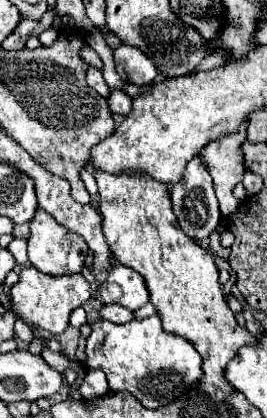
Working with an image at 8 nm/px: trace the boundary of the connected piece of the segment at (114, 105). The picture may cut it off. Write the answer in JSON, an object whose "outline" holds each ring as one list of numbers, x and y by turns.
{"outline":[[112,90,110,98,108,98,108,106,110,106,110,112,112,114,126,116,128,110,132,108,132,98,126,96,122,90]]}

